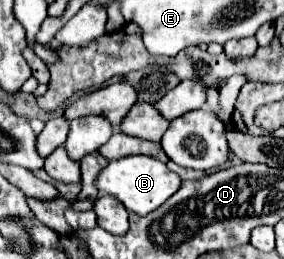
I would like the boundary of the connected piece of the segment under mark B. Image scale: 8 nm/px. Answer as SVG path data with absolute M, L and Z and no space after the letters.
M130 156L118 162L110 162L106 170L98 176L98 182L96 182L102 196L110 194L118 198L126 206L126 210L134 214L150 214L152 210L162 206L180 188L180 184L182 180L176 172L168 170L164 162L158 162L150 156Z

